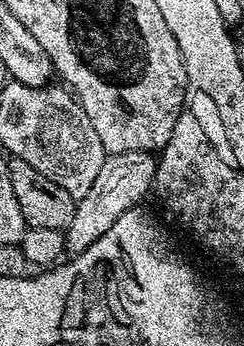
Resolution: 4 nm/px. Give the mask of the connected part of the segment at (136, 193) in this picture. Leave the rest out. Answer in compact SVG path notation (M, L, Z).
M151 151L124 152L107 155L99 175L88 192L75 203L72 222L64 232L65 249L71 254L86 251L104 236L126 211L139 207L142 198L153 189L157 159Z

